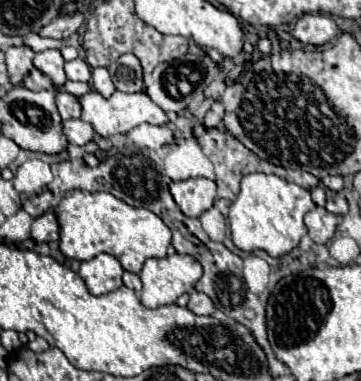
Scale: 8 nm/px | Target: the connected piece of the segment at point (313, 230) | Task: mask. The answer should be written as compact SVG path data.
M314 208L304 216L304 224L308 228L308 236L316 244L326 244L332 240L336 226L338 226L338 216L330 214L326 208Z

